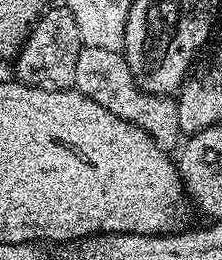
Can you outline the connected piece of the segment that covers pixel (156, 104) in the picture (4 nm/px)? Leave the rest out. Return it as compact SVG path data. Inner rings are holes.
M83 47L79 51L79 59L75 62L73 88L87 95L87 99L99 103L99 107L111 111L119 119L137 125L162 147L173 144L176 146L177 137L182 136L176 100L169 95L143 92L131 75L131 67L127 67L124 56L116 49Z

